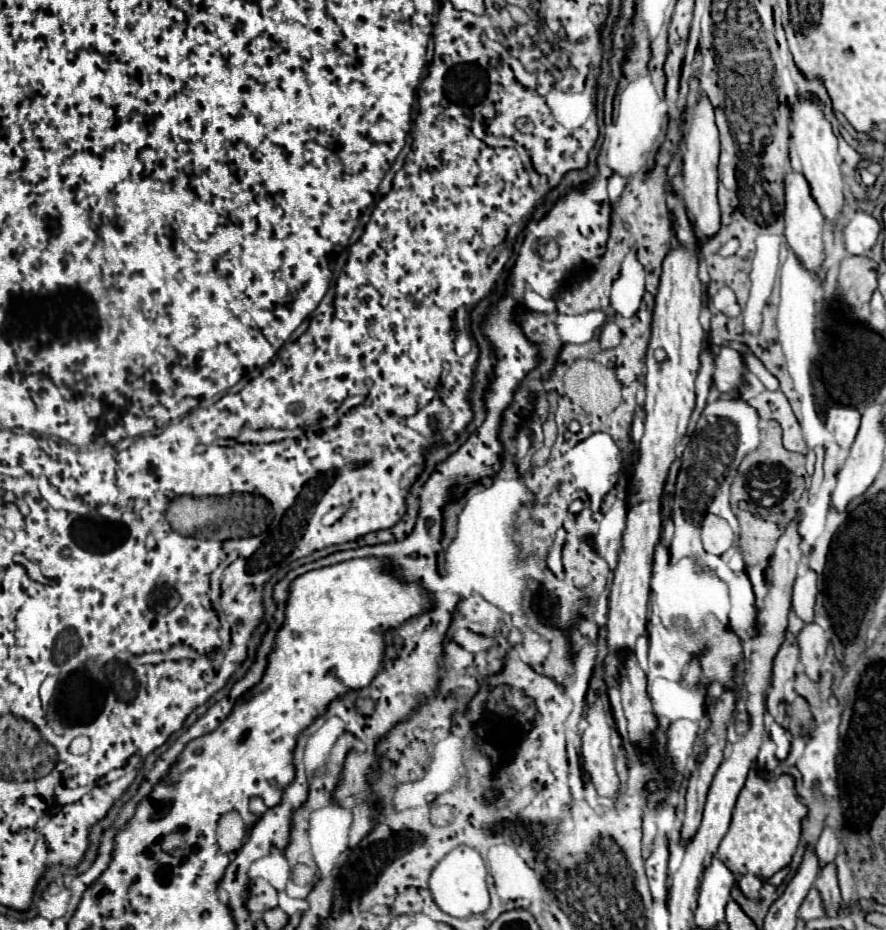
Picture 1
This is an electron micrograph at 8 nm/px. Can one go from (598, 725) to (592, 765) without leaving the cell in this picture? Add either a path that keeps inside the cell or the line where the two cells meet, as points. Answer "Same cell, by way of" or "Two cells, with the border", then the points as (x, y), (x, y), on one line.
Same cell, by way of (596, 743), (591, 765)

